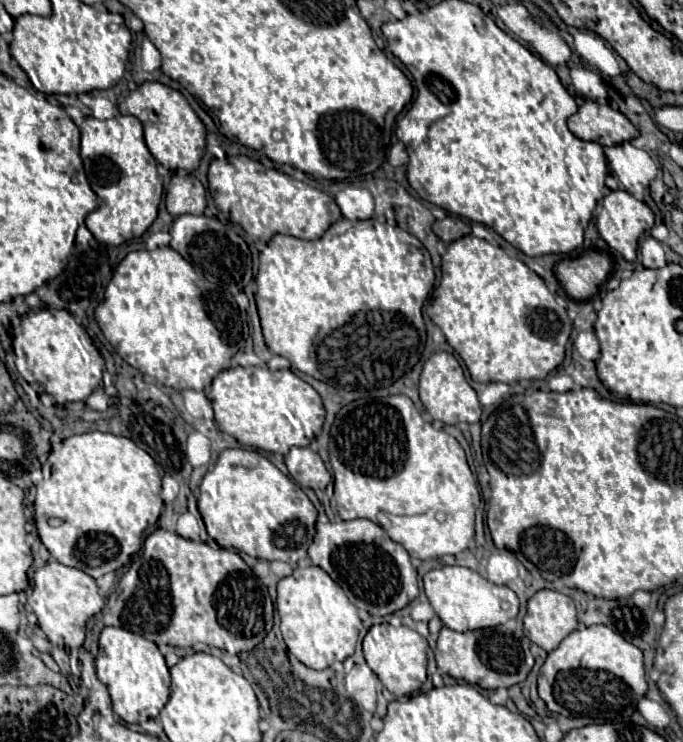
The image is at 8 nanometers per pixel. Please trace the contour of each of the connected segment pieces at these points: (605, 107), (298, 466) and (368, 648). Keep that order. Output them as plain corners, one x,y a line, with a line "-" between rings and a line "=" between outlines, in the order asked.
586,100
576,114
568,118
568,128
574,136
602,146
622,144
640,136
638,128
610,104
=
292,448
286,456
286,466
294,482
300,486
316,490
324,490
332,481
322,458
310,448
=
388,622
376,624
364,636
364,658
372,672
394,696
410,696
426,682
426,652
428,642
408,626
392,626

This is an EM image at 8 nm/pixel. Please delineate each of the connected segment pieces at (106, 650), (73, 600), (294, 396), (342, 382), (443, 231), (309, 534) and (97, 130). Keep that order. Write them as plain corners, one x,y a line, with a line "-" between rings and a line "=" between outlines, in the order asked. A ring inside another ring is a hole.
106,626
100,634
100,652
96,656
98,678
106,684
112,708
128,724
156,718
170,696
170,670
158,646
140,634
124,628
=
50,560
46,566
34,572
34,588
28,596
28,608
38,616
38,626
44,630
50,642
70,648
80,648
84,642
84,630
88,618
98,614
104,606
104,598
92,576
80,572
78,568
64,566
=
236,366
220,372
208,398
222,432
234,436
242,446
278,454
286,454
292,446
308,446
322,432
326,414
320,394
308,382
292,370
270,372
266,366
=
340,218
318,240
308,242
308,240
298,240
294,236
276,234
266,244
266,248
260,252
260,268
258,268
258,276
256,276
256,286
258,286
256,306
260,312
260,322
262,322
264,340
268,344
268,348
274,354
288,358
292,362
294,370
304,372
316,380
322,380
334,388
340,388
340,390
376,390
376,388
386,388
386,386
394,384
400,376
410,372
414,368
414,364
420,360
424,342
426,342
422,304
424,304
428,292
432,290
432,284
434,284
434,268
430,262
430,254
416,236
412,236
408,232
396,232
392,226
380,224
374,218
370,218
370,220
=
446,216
444,220
436,220
432,228
434,228
434,234
446,244
471,233
470,224
458,216
=
224,450
216,466
200,484
198,510
204,518
208,536
222,548
242,550
254,558
282,560
296,564
316,534
316,508
288,476
256,450
=
118,114
112,120
98,120
94,116
88,116
82,122
80,132
82,132
82,152
80,154
84,160
86,176
88,176
92,190
96,192
96,196
100,200
98,208
86,216
88,230
94,234
94,238
100,244
108,244
108,246
120,246
126,240
140,238
150,228
150,224
156,220
158,204
162,200
162,180
156,172
156,160
144,142
142,122
136,116
122,116
122,114

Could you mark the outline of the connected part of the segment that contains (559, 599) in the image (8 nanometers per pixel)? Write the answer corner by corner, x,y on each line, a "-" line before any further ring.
538,590
528,600
528,612
524,616
524,630
530,642
538,644
546,652
558,648
558,644
574,632
578,626
574,600
556,590

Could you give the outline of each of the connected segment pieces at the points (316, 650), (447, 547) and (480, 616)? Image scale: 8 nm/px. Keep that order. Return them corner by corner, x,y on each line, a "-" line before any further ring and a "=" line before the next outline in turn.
306,566
296,568
290,576
278,582
278,614
280,630
288,650
306,666
322,670
332,666
336,660
344,660
354,654
354,644
362,620
358,618
358,608
346,598
344,590
320,568
=
408,396
346,404
330,430
330,464
340,518
368,518
380,524
412,558
460,554
474,538
474,514
481,495
466,454
454,436
426,422
=
442,566
424,574
424,592
444,626
466,632
506,624
518,614
518,596
508,586
496,586
464,566

